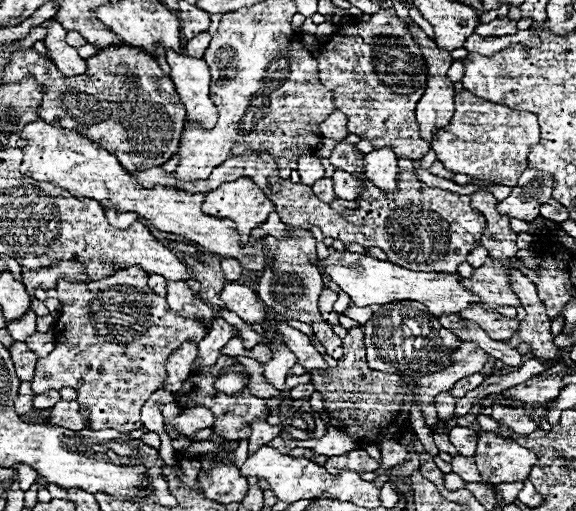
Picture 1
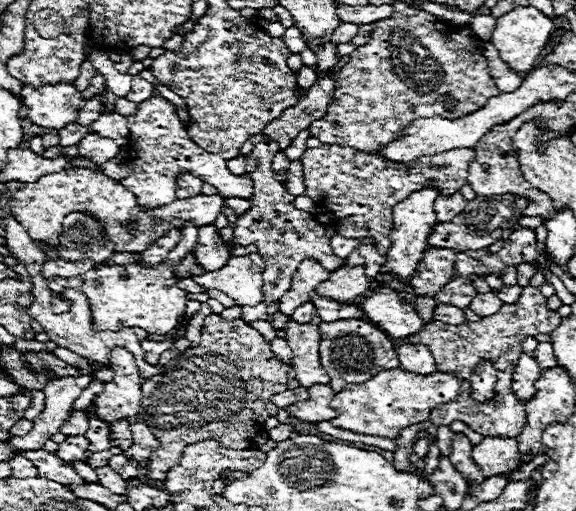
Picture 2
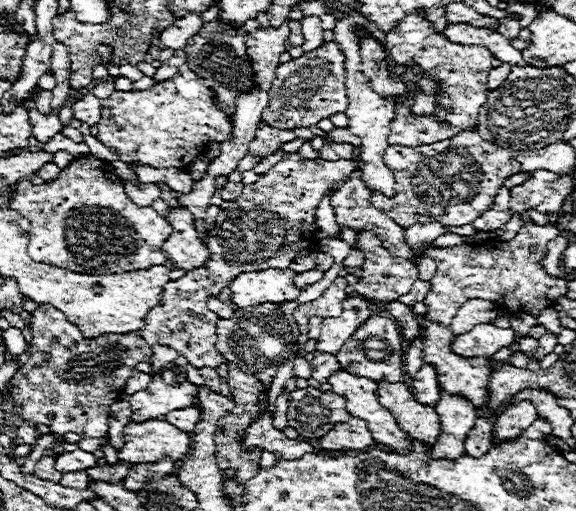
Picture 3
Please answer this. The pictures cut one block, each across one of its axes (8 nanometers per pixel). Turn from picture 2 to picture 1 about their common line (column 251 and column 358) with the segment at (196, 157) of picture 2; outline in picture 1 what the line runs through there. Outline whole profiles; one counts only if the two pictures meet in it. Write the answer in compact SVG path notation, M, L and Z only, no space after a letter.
M336 170L332 180L334 180L336 196L344 198L344 200L356 200L364 190L364 182L360 178L356 178L354 174L350 174L350 172Z

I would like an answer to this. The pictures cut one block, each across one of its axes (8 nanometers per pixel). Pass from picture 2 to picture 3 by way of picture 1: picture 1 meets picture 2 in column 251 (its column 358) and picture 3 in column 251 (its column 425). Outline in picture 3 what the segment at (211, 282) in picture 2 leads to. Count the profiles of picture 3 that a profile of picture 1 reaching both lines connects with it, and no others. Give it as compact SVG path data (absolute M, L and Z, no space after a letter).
M268 268L260 272L242 272L228 284L232 292L232 302L238 308L264 304L264 302L286 302L294 300L300 290L292 282L294 272L292 270L278 270Z

